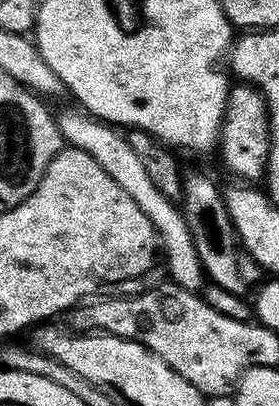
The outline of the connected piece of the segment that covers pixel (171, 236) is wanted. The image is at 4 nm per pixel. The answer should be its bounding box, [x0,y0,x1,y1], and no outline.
[57,110,205,292]

